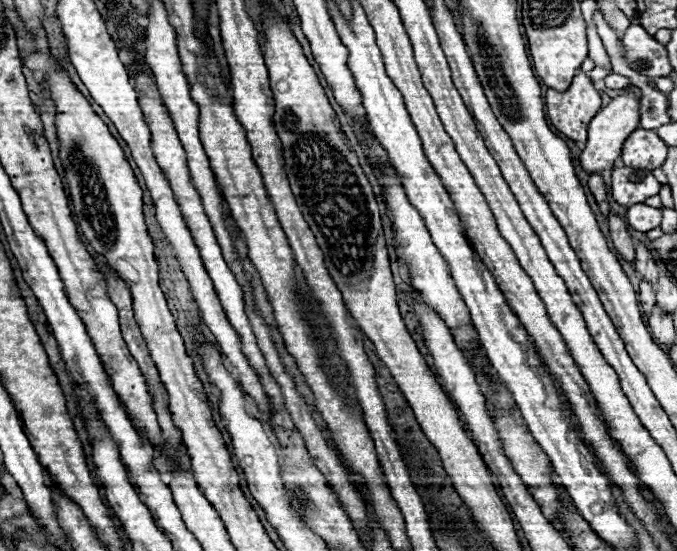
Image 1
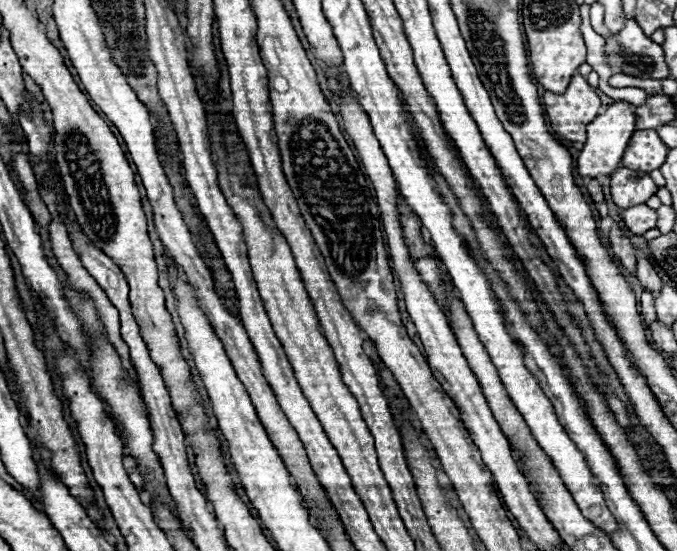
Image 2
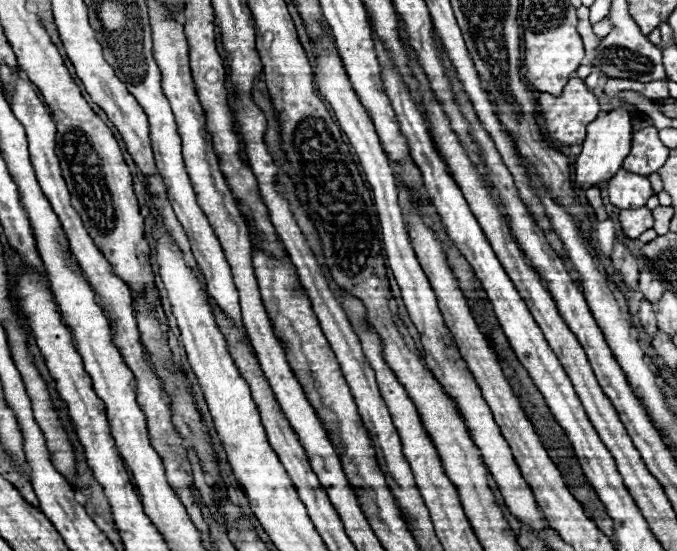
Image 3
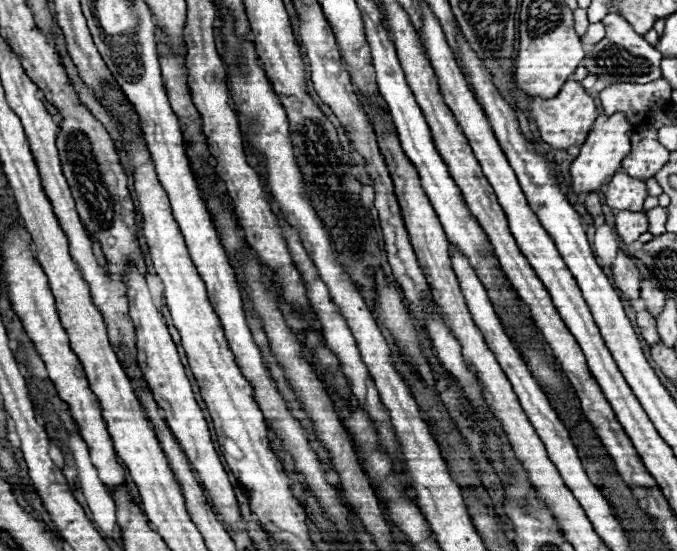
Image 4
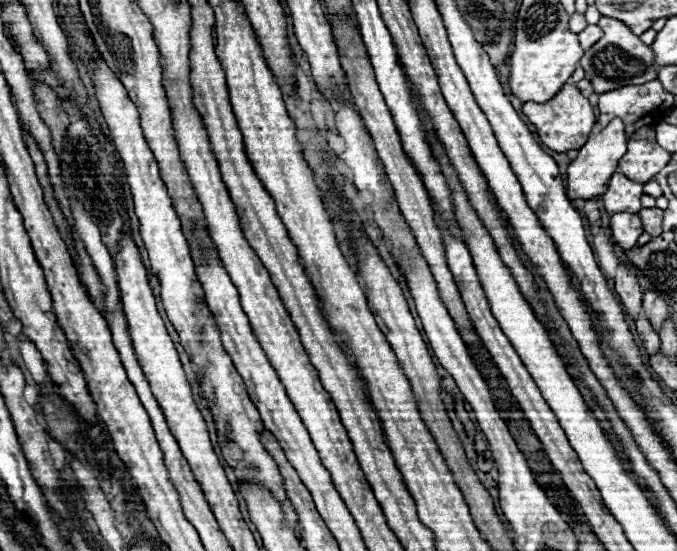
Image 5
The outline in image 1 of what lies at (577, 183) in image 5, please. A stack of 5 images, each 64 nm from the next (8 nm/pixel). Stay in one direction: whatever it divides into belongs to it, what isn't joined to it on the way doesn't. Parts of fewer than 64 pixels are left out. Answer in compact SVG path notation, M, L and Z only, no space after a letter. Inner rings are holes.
M624 94L624 96L616 96L612 98L612 102L602 108L598 112L598 116L588 124L588 142L586 148L580 154L580 166L584 168L584 172L588 174L598 174L602 170L612 170L620 152L622 152L622 144L628 138L628 134L632 134L638 128L640 122L640 112L638 112L638 98L634 98L632 94Z

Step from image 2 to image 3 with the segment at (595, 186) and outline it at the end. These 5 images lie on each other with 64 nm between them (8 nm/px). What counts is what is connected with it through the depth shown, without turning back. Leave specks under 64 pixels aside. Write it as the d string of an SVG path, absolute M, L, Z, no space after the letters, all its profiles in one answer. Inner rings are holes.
M592 186L592 188L586 190L586 200L588 200L588 204L594 208L594 214L596 214L598 222L602 222L602 220L608 218L606 210L604 210L604 206L602 206L602 200L600 200L600 188L598 188L598 186L596 186L596 188Z

